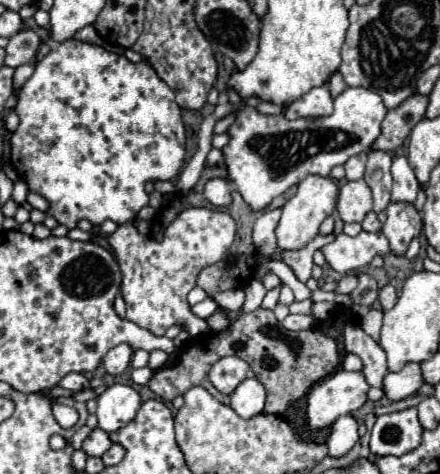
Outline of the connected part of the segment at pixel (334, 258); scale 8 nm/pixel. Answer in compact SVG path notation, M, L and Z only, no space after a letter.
M361 232L355 238L347 234L337 234L335 240L321 248L325 260L335 272L351 272L361 266L367 266L373 256L389 254L389 242L381 232Z

